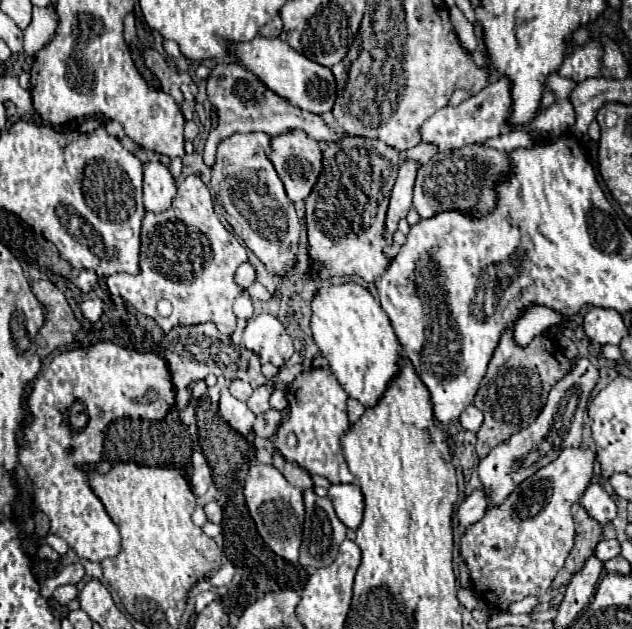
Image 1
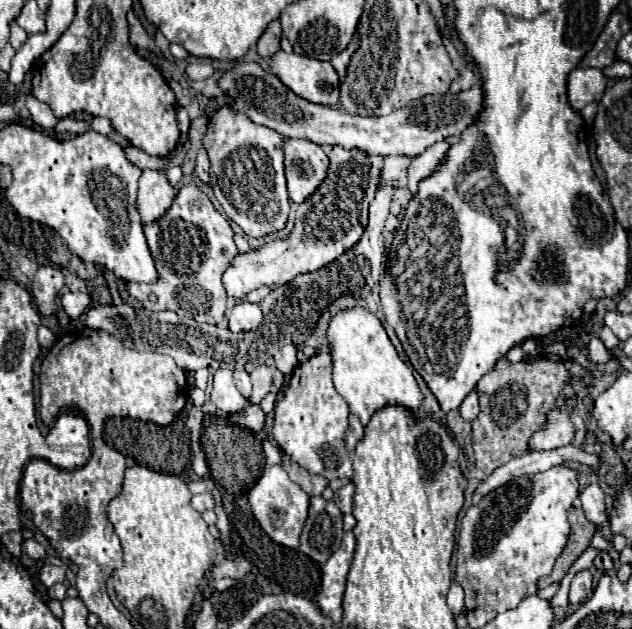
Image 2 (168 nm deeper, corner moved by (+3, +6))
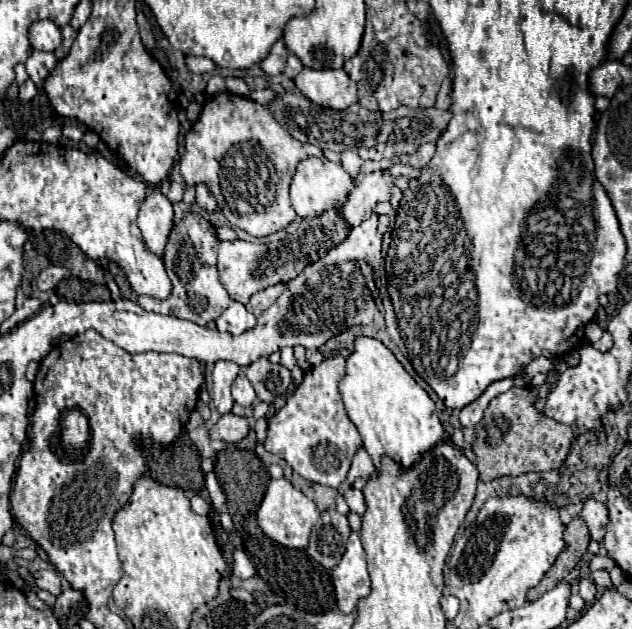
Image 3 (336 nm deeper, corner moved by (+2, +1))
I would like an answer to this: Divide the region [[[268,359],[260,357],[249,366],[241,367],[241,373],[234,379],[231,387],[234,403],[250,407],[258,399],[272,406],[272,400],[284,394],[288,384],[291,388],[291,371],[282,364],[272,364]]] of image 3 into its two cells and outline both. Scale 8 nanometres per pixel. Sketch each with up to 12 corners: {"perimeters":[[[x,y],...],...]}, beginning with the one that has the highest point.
{"perimeters":[[[260,357],[241,373],[272,406],[291,388],[291,371]],[[244,373],[231,387],[234,403],[250,407],[257,400],[254,387]]]}

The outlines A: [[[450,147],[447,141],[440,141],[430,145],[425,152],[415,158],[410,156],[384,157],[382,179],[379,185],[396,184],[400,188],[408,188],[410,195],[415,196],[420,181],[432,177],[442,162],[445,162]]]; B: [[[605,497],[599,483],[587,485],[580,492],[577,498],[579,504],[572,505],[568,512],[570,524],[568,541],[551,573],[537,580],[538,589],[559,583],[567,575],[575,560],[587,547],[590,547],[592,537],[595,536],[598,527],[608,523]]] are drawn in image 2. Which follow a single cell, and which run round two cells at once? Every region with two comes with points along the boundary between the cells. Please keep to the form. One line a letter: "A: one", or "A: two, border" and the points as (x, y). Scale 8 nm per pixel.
A: two, border (414, 158), (407, 169), (408, 187)
B: two, border (578, 504), (581, 506), (584, 514), (597, 527)

